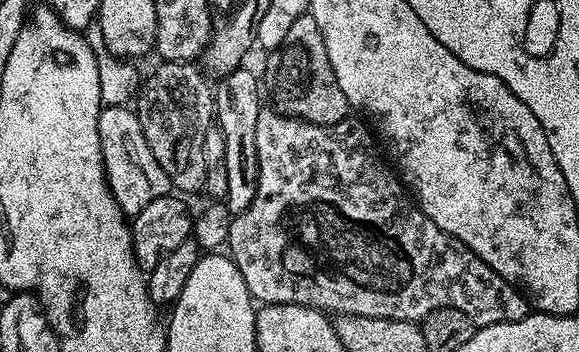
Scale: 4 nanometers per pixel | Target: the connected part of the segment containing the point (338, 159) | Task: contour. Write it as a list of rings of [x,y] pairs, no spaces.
[[[262,106],[255,125],[255,145],[256,145],[256,157],[257,157],[257,187],[255,193],[255,199],[252,200],[250,207],[244,213],[236,214],[233,217],[232,225],[230,225],[230,235],[227,242],[228,256],[232,257],[233,261],[239,267],[239,271],[243,275],[243,283],[247,283],[247,291],[253,296],[254,302],[261,305],[269,305],[269,299],[277,299],[277,296],[284,295],[282,289],[278,289],[277,273],[279,269],[284,269],[284,264],[287,261],[280,254],[280,248],[285,245],[287,237],[289,237],[289,231],[287,231],[287,225],[291,223],[296,224],[295,219],[291,221],[289,217],[293,217],[291,209],[293,205],[301,205],[301,203],[311,203],[311,199],[329,199],[329,201],[339,201],[343,207],[345,217],[351,217],[355,221],[347,221],[347,219],[335,219],[335,235],[327,237],[327,243],[329,247],[333,249],[335,257],[341,261],[342,267],[349,271],[349,274],[353,274],[353,277],[367,284],[370,288],[383,289],[383,293],[389,293],[389,295],[377,295],[377,301],[379,305],[375,303],[375,311],[373,311],[373,317],[379,319],[395,319],[396,321],[412,321],[414,323],[420,323],[431,311],[436,309],[458,309],[463,311],[474,323],[474,326],[480,327],[482,325],[494,325],[495,323],[503,323],[504,321],[518,321],[524,317],[528,317],[531,312],[530,302],[527,300],[526,294],[522,292],[518,286],[511,284],[507,279],[503,279],[498,275],[493,268],[487,263],[483,263],[483,259],[479,259],[479,255],[475,255],[475,251],[471,251],[471,247],[467,247],[459,239],[455,239],[451,235],[447,235],[439,227],[435,227],[435,223],[429,216],[422,213],[420,208],[416,204],[410,203],[408,205],[405,202],[407,198],[406,190],[400,183],[396,172],[385,163],[384,159],[379,155],[378,151],[373,145],[373,139],[370,131],[359,121],[355,120],[355,117],[340,121],[337,124],[331,125],[319,125],[312,124],[309,121],[299,120],[297,117],[288,117],[285,114],[278,113],[272,106]]]

